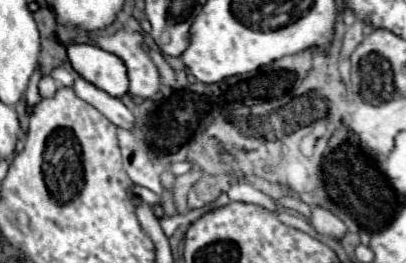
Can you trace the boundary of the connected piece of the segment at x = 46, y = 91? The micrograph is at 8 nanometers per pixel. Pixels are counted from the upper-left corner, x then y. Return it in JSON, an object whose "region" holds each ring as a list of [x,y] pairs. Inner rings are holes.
{"region":[[[44,76],[40,80],[40,84],[38,84],[38,90],[40,90],[40,98],[52,98],[56,94],[58,86],[56,86],[56,82],[50,76]]]}

